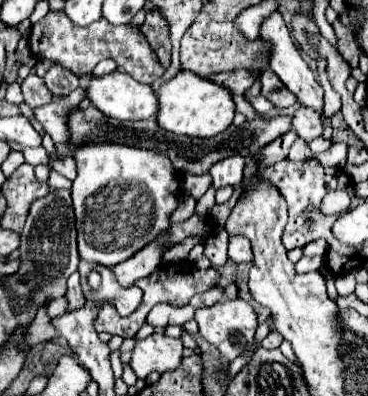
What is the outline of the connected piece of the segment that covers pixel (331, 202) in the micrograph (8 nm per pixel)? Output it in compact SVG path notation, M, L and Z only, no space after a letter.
M330 191L322 199L322 213L342 213L344 209L350 207L350 195L346 191Z

